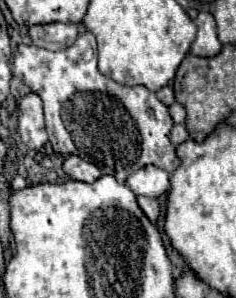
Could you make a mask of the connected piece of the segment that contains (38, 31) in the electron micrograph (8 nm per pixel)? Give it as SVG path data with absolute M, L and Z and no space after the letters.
M48 23L48 25L30 25L28 31L32 43L36 47L44 47L50 51L70 47L78 37L78 27L74 23Z

